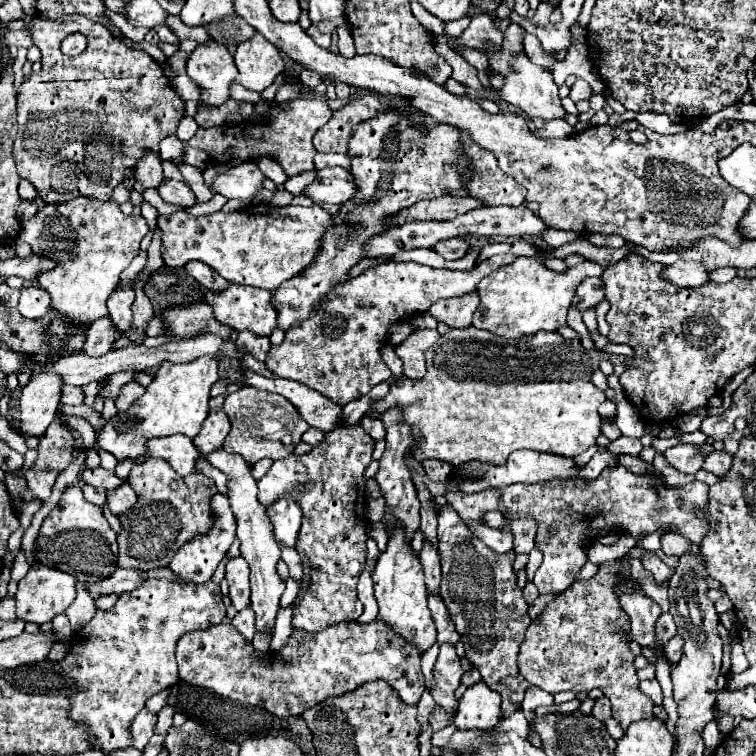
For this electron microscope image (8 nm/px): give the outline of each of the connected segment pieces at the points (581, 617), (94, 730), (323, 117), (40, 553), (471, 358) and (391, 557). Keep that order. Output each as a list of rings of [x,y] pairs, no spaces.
[[[620,560],[600,564],[594,578],[576,580],[566,592],[546,604],[542,614],[526,628],[518,666],[532,686],[550,694],[566,690],[580,694],[600,688],[612,702],[612,718],[622,730],[628,730],[632,722],[656,716],[652,712],[654,702],[640,692],[634,654],[630,650],[628,614],[620,610],[620,598],[616,598],[616,566],[620,566]]]
[[[146,580],[144,586],[126,592],[118,598],[116,606],[102,612],[98,610],[96,616],[86,624],[80,632],[74,634],[70,652],[60,662],[64,672],[78,682],[78,692],[70,696],[72,708],[70,716],[78,722],[90,726],[90,742],[102,750],[104,754],[132,746],[132,738],[128,726],[132,718],[144,708],[146,700],[160,690],[178,682],[178,666],[174,660],[174,646],[184,632],[190,630],[204,630],[208,626],[220,624],[226,618],[226,606],[222,602],[220,586],[212,580],[204,586],[196,586],[192,582],[170,582],[170,580]]]
[[[326,86],[316,88],[300,88],[300,98],[284,102],[270,110],[268,120],[264,124],[252,124],[252,122],[240,122],[228,126],[214,126],[214,128],[198,128],[198,132],[188,142],[192,148],[200,148],[208,152],[214,162],[230,162],[230,160],[256,160],[262,154],[274,158],[286,172],[286,176],[296,176],[300,172],[314,168],[314,156],[316,148],[312,144],[312,136],[320,126],[324,126],[332,116],[332,110],[328,106]]]
[[[68,486],[60,504],[44,518],[38,540],[36,558],[42,566],[64,570],[80,582],[100,582],[118,568],[118,540],[102,514],[102,508],[84,500],[82,488]]]
[[[468,326],[468,328],[460,328],[460,330],[452,330],[448,334],[444,334],[428,352],[426,352],[426,376],[418,382],[418,380],[408,380],[408,378],[396,378],[390,386],[390,392],[382,398],[382,400],[376,400],[372,404],[372,410],[368,412],[372,418],[380,418],[382,412],[386,412],[388,408],[392,408],[394,404],[402,408],[404,412],[404,418],[406,422],[412,426],[412,436],[418,438],[422,434],[422,442],[420,442],[420,448],[416,450],[414,458],[418,462],[424,462],[426,458],[436,458],[436,460],[444,460],[444,462],[450,462],[452,466],[460,466],[460,464],[466,464],[470,460],[478,460],[478,462],[492,462],[492,466],[502,466],[504,464],[504,458],[508,458],[508,454],[512,454],[514,450],[520,450],[520,448],[526,448],[526,450],[538,450],[538,452],[550,452],[550,454],[560,454],[560,456],[578,456],[582,452],[586,452],[588,448],[596,446],[596,438],[602,434],[602,416],[598,414],[598,406],[606,400],[606,394],[596,388],[592,384],[592,372],[598,368],[598,364],[602,360],[608,360],[612,366],[618,366],[618,364],[624,364],[628,358],[626,356],[618,356],[618,354],[606,354],[606,352],[600,352],[596,348],[592,350],[586,350],[582,346],[582,342],[578,338],[574,340],[566,340],[562,338],[558,332],[540,332],[532,338],[520,338],[520,340],[510,340],[510,338],[498,338],[496,334],[492,332],[486,332],[486,330],[478,330],[474,326]]]
[[[392,530],[386,550],[380,554],[376,568],[372,572],[374,580],[374,596],[378,600],[380,612],[378,620],[390,624],[396,632],[400,632],[408,642],[416,644],[420,652],[428,650],[436,642],[436,626],[432,626],[432,614],[426,604],[426,586],[424,586],[424,570],[410,542],[404,542],[404,534],[400,530]]]

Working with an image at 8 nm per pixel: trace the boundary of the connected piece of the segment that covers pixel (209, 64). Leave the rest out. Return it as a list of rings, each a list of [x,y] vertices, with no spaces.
[[[214,38],[198,44],[186,62],[186,72],[202,88],[202,104],[220,106],[230,98],[228,88],[236,78],[236,64],[226,44]]]

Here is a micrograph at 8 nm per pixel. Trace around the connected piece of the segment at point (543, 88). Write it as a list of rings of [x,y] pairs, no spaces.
[[[518,54],[516,58],[512,58],[510,64],[512,64],[514,72],[506,76],[506,84],[502,86],[502,98],[504,98],[508,104],[524,110],[526,116],[530,116],[530,118],[542,118],[542,120],[566,118],[566,110],[564,110],[562,104],[560,104],[558,86],[556,86],[556,82],[554,82],[552,74],[550,74],[546,68],[532,64],[532,62],[528,60],[528,56],[524,56],[524,54]]]

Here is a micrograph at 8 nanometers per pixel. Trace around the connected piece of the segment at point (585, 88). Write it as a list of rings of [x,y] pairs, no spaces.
[[[576,80],[574,82],[574,86],[570,88],[570,98],[574,100],[574,102],[578,102],[578,100],[586,100],[586,98],[590,98],[592,96],[592,88],[588,86],[588,82],[584,82],[584,80]]]

